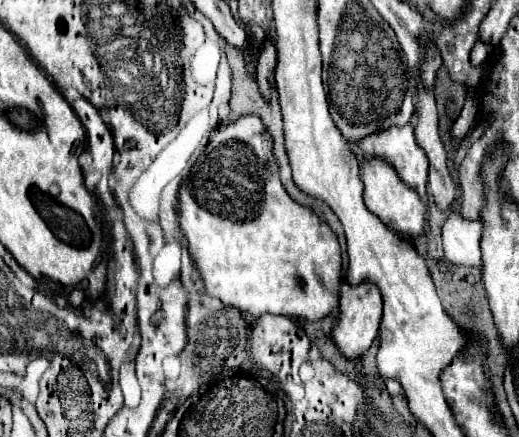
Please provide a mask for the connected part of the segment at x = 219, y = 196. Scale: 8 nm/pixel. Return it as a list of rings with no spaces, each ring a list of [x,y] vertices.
[[[246,114],[246,116],[230,122],[228,126],[220,126],[220,130],[212,132],[212,138],[210,138],[204,154],[192,166],[190,174],[186,176],[184,184],[180,186],[180,228],[188,240],[190,256],[206,282],[206,292],[210,296],[216,296],[222,304],[240,308],[250,322],[260,318],[262,314],[278,314],[278,316],[290,316],[290,318],[314,322],[314,320],[322,320],[324,316],[338,310],[338,288],[340,288],[340,278],[342,278],[342,260],[340,260],[338,238],[330,230],[330,226],[312,208],[302,206],[288,196],[288,192],[282,186],[280,176],[278,176],[278,162],[272,152],[272,136],[260,116]]]

